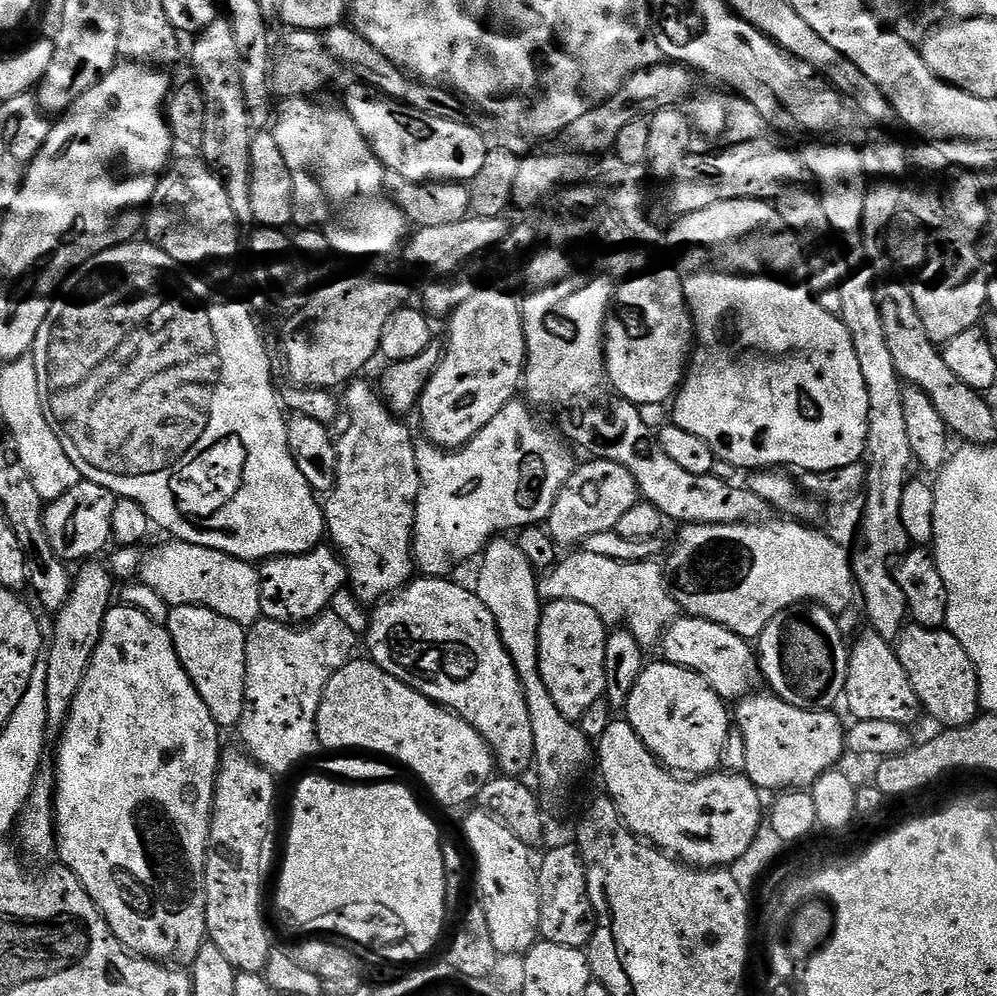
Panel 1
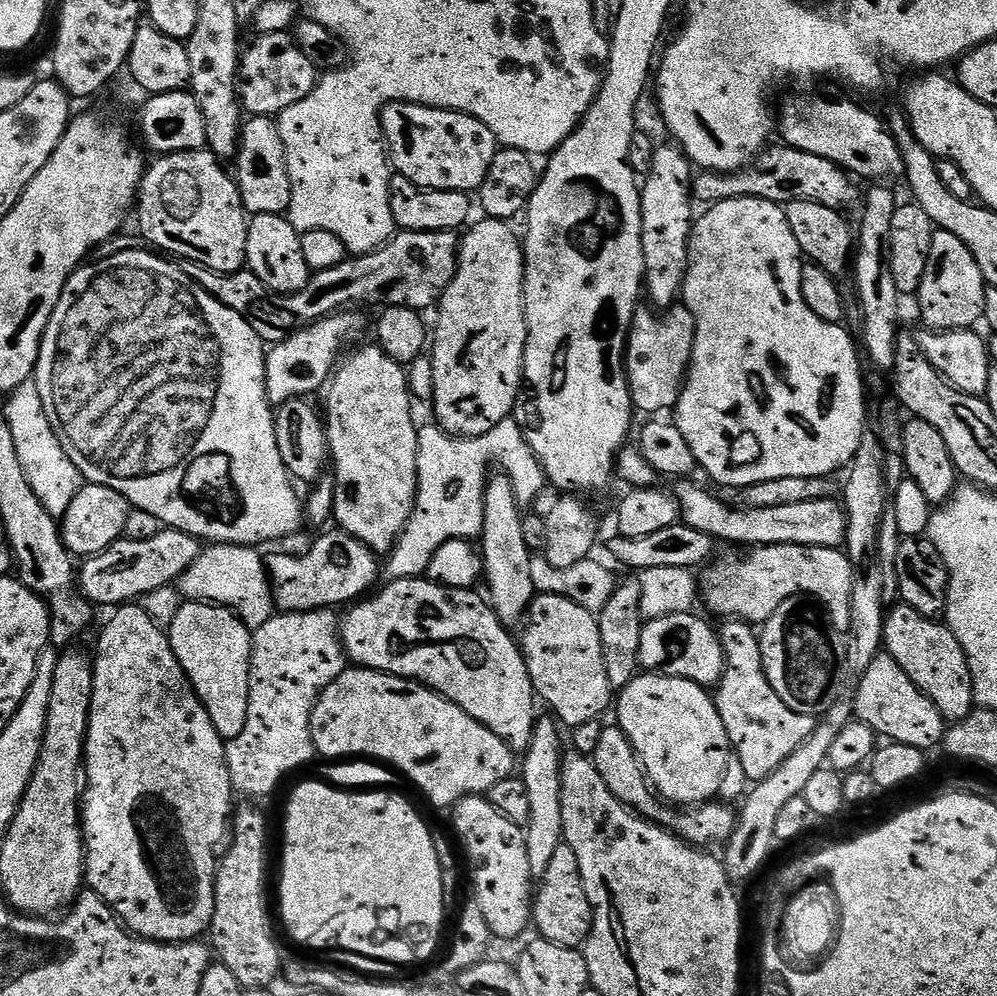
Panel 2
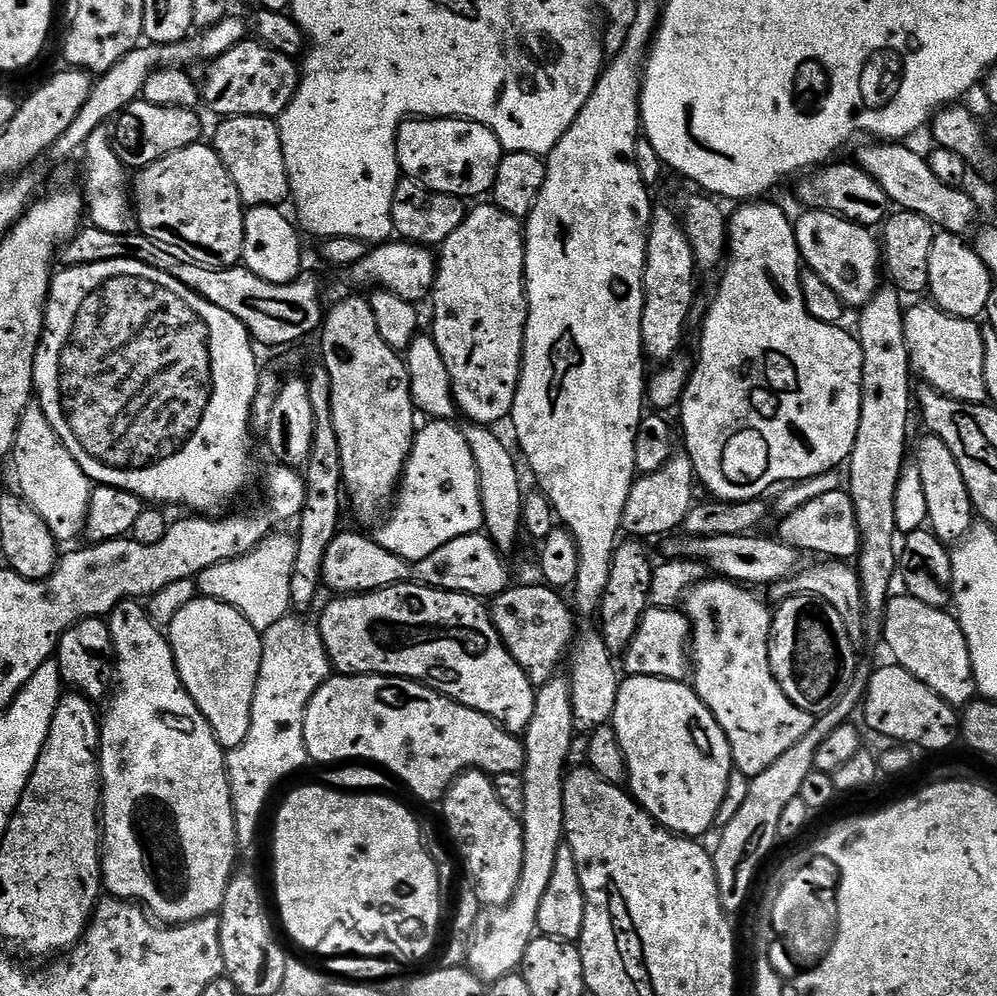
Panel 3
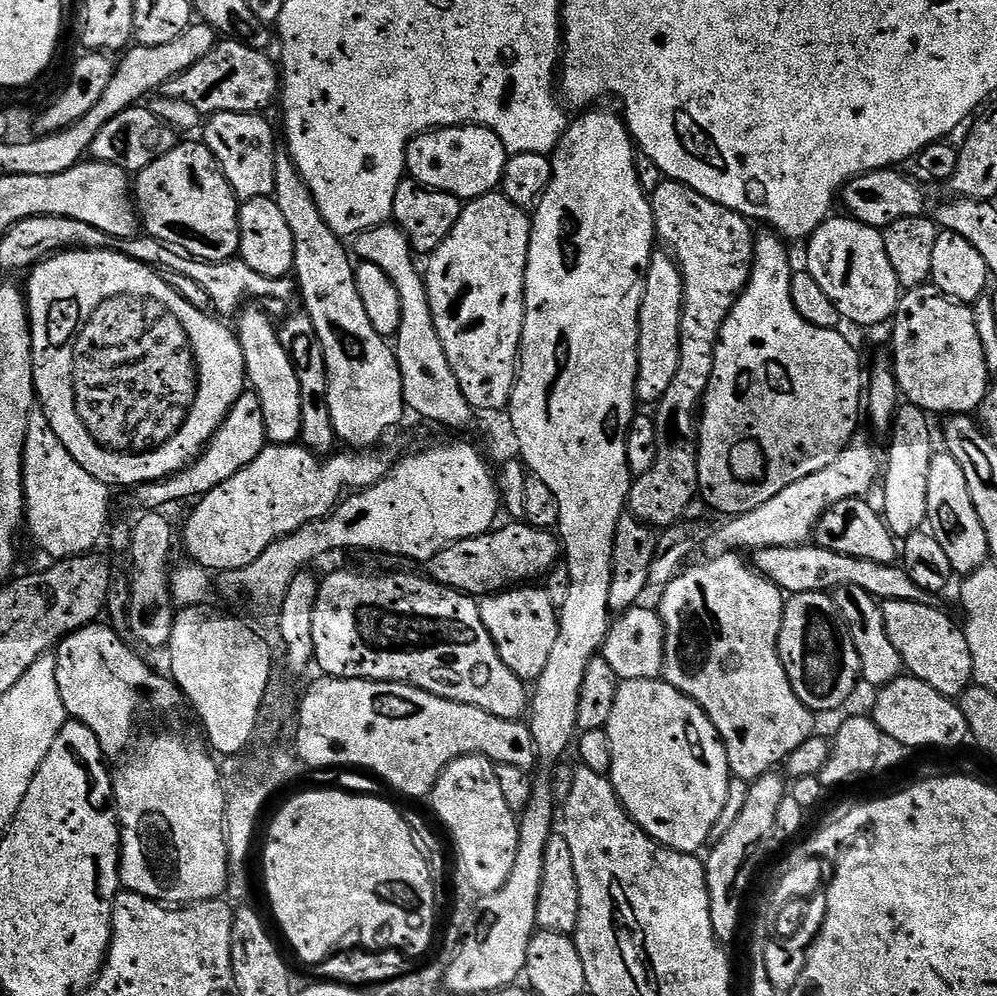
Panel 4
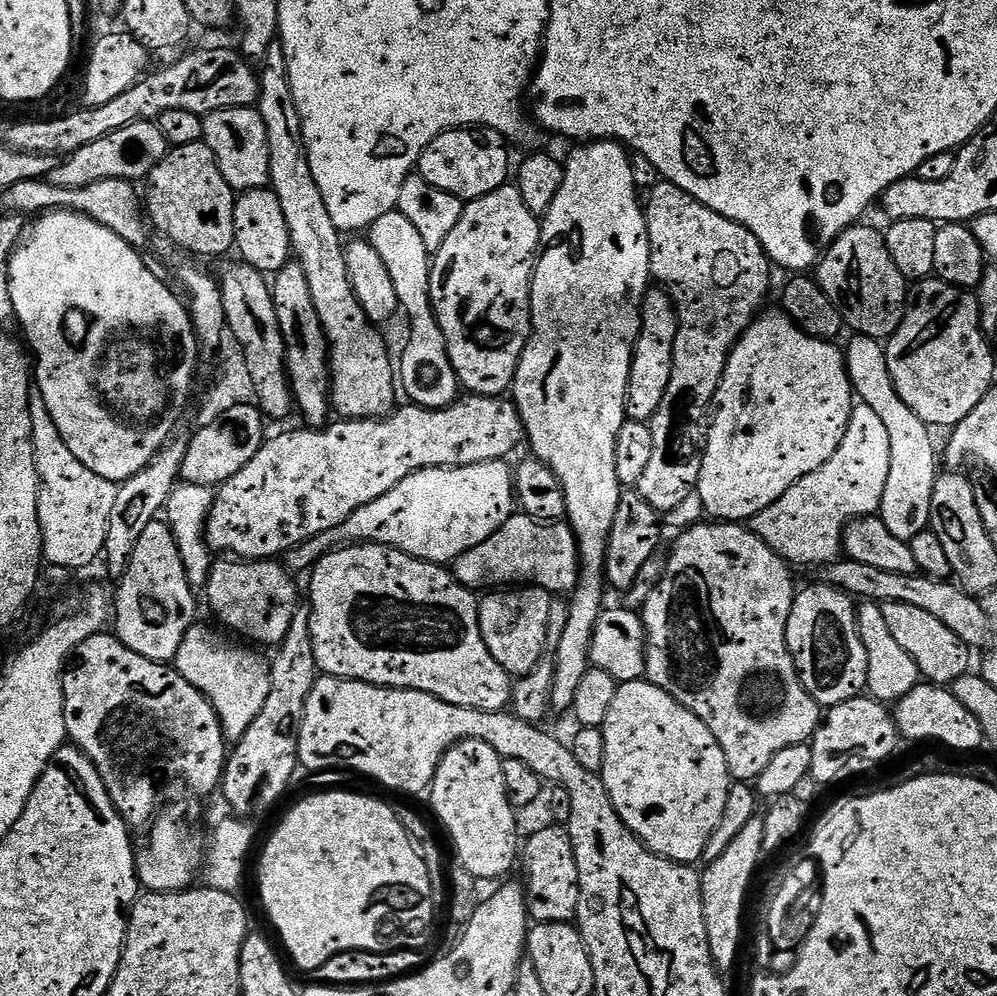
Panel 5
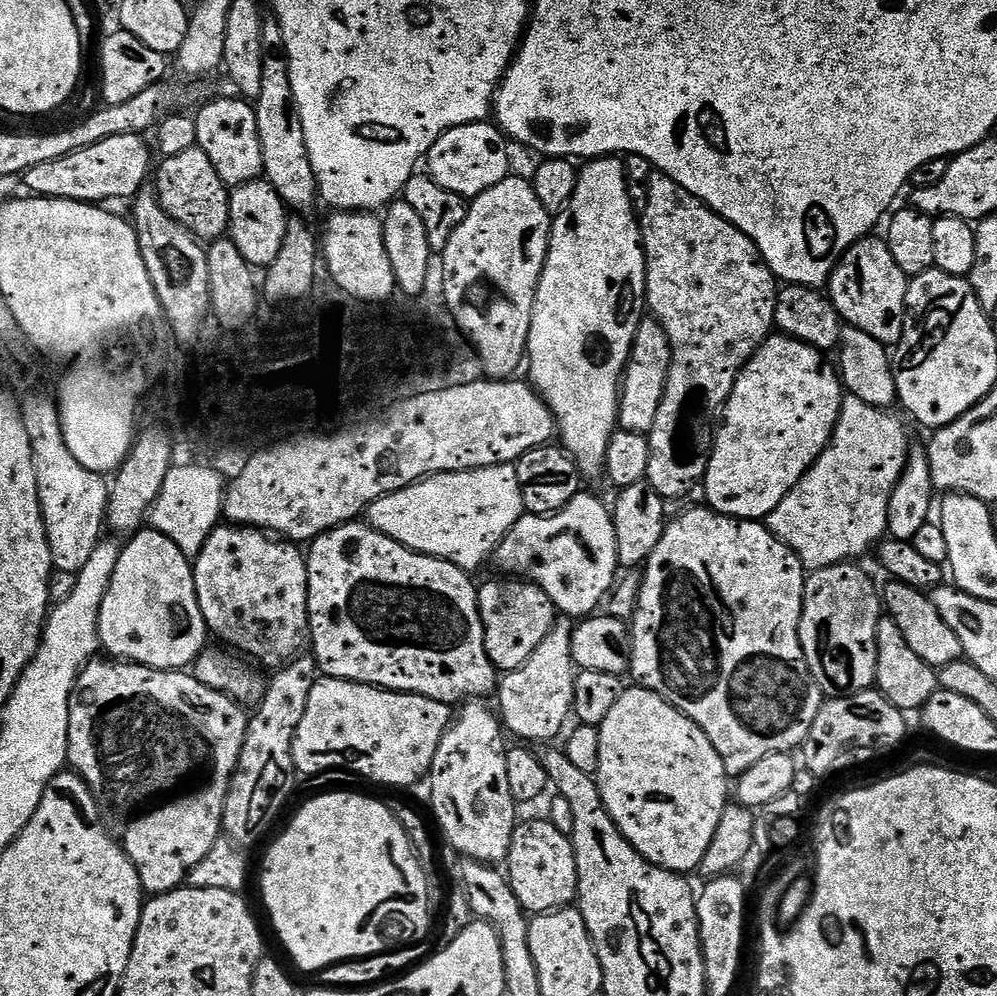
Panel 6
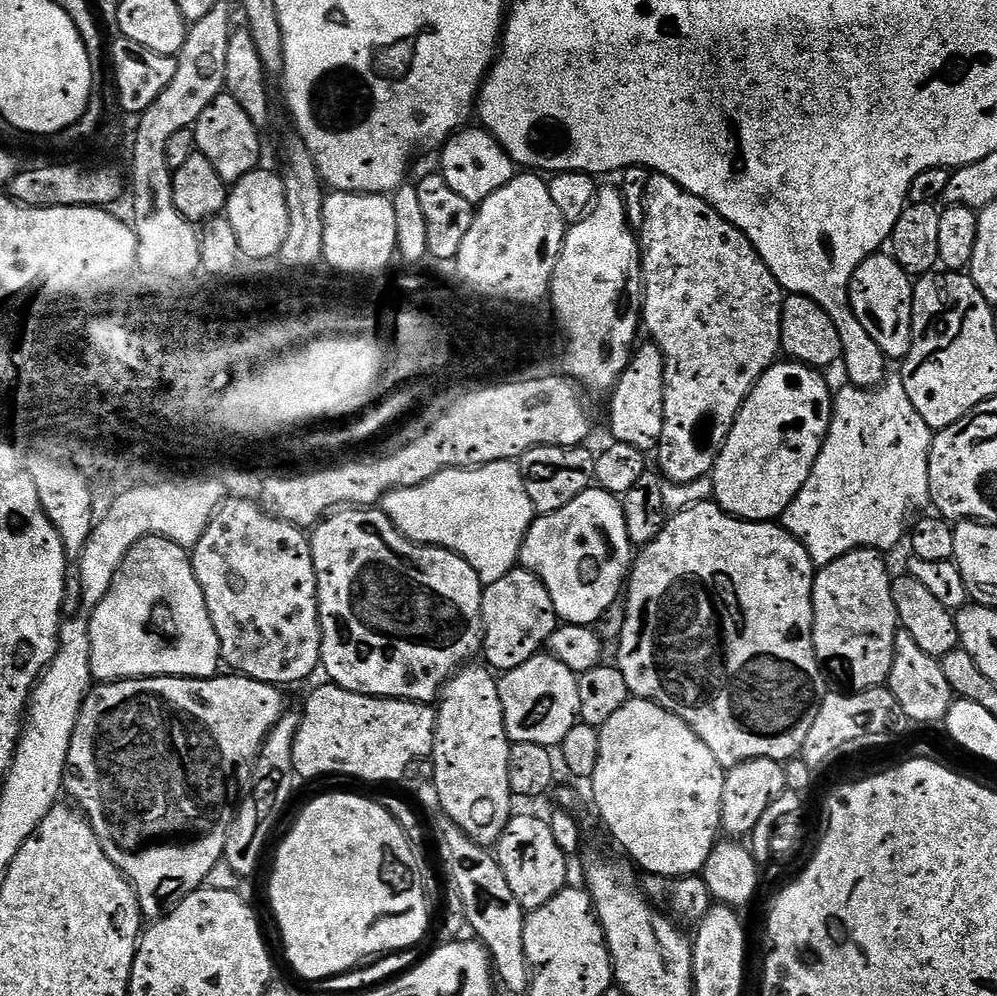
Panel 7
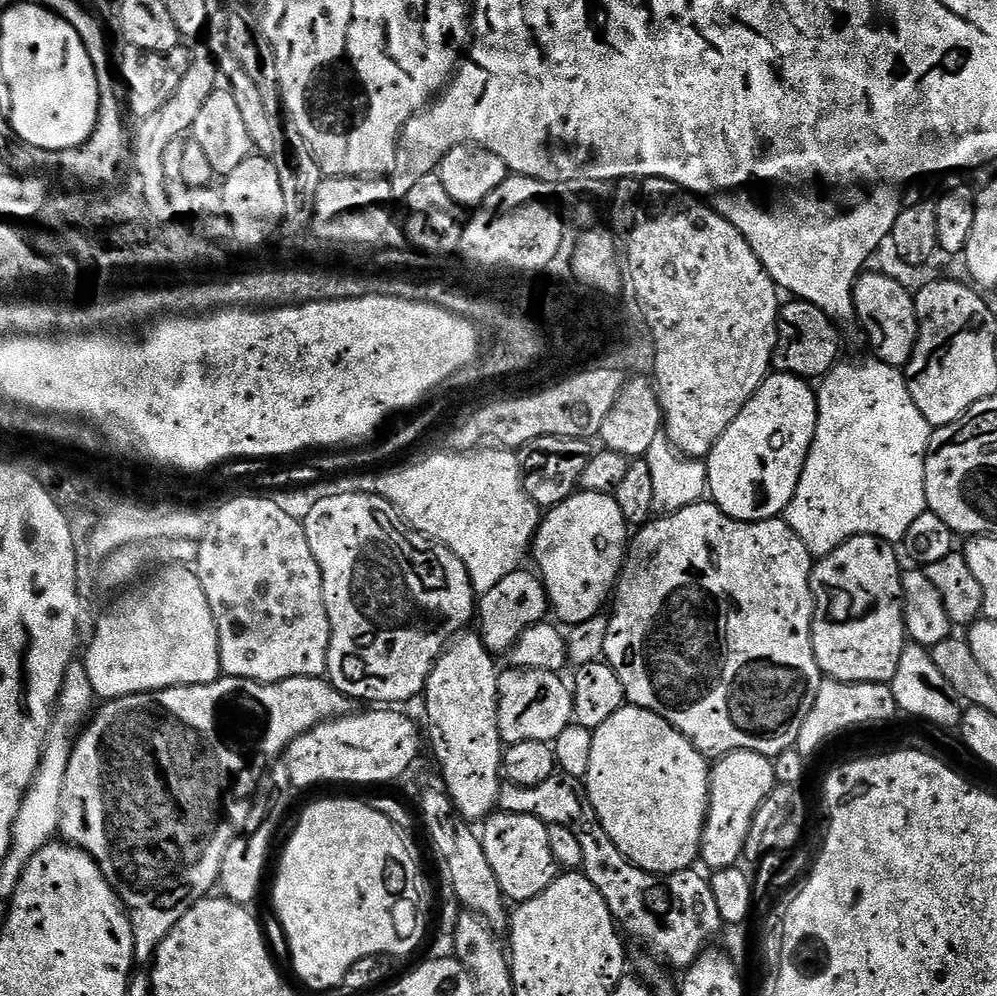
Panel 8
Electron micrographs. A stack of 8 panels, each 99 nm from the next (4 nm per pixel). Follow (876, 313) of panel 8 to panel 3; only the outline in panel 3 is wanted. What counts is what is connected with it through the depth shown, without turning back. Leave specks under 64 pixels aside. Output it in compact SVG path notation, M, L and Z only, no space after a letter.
M819 210L801 211L800 217L795 217L794 227L796 229L796 241L800 251L800 259L806 265L807 271L818 274L834 294L849 309L859 310L870 302L870 298L881 287L880 272L882 276L882 248L872 235L873 229L865 228L863 224L855 224L852 220L847 220L841 216L835 216L829 212Z

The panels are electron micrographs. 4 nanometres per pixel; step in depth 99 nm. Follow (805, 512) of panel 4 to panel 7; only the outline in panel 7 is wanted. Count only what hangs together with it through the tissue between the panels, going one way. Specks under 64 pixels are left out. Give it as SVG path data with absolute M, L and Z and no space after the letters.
M892 374L885 379L884 383L876 385L874 388L854 388L844 386L841 392L835 393L832 401L832 421L828 427L828 435L824 437L824 445L810 470L810 478L802 486L802 490L790 502L790 506L784 511L782 517L782 527L802 546L806 546L806 554L810 554L813 564L823 566L842 558L846 553L853 552L856 548L874 548L881 554L888 554L888 551L896 543L903 541L906 536L906 524L904 528L904 515L911 510L915 504L929 503L928 499L928 459L932 449L933 429L922 422L922 414L914 410L914 402L910 402L910 397L906 395L906 386L902 386L902 378L899 374Z

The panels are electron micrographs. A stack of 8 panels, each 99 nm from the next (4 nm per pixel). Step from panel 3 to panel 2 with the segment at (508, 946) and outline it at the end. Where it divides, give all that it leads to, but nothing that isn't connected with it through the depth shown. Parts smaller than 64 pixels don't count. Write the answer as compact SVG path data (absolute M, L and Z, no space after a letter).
M552 718L537 719L532 745L522 760L522 779L530 794L530 818L526 825L526 854L530 854L533 877L538 878L546 870L550 857L564 838L564 800L560 797L560 732L557 721Z

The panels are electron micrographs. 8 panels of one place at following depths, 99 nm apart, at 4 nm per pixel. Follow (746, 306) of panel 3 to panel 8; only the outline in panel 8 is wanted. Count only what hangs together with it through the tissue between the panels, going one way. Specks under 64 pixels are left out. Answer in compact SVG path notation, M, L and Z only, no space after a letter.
M785 372L769 374L706 457L711 503L742 522L777 519L798 490L817 418L816 392L809 381Z

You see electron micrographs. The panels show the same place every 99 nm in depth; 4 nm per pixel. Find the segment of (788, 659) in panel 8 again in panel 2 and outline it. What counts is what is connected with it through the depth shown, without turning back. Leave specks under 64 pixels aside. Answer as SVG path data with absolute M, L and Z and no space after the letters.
M733 619L721 624L724 625L719 625L718 635L720 643L724 645L726 667L724 677L721 678L714 692L716 709L722 718L722 726L726 726L731 751L738 758L738 762L742 762L742 770L746 770L748 781L765 780L771 772L778 770L778 766L782 766L782 762L786 762L786 758L790 758L790 754L794 754L794 750L798 750L798 746L802 746L802 742L806 742L806 738L810 738L817 717L798 714L790 710L790 706L786 706L786 702L782 702L782 698L774 694L764 673L764 664L760 660L762 658L760 638L753 625Z

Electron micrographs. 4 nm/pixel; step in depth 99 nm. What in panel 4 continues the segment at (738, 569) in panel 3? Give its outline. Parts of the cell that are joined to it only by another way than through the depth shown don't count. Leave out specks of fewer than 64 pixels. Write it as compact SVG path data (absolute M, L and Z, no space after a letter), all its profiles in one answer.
M813 543L799 544L793 548L762 548L755 553L754 566L764 576L774 581L785 594L797 592L826 592L858 586L866 594L885 600L924 600L926 593L910 578L903 567L896 564L866 562L866 558L850 558L850 554L838 554L829 548Z

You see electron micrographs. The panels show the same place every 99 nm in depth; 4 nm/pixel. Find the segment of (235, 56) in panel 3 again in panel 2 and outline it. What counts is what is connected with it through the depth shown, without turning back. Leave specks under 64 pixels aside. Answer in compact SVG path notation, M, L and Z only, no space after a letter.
M291 31L275 32L265 36L257 35L252 45L243 49L240 57L240 75L238 91L243 111L249 117L271 116L279 117L294 102L302 102L306 94L316 89L318 70L302 54L296 45L296 37Z

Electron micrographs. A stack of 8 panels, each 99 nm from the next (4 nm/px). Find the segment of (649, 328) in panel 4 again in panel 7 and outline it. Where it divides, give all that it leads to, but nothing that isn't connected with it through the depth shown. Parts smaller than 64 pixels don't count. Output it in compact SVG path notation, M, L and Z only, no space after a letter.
M651 342L642 344L629 355L628 365L624 367L624 371L616 379L615 388L611 389L612 405L608 408L608 424L612 427L611 439L615 443L634 446L639 452L648 454L659 448L662 436L662 422L664 421L664 355L658 345Z

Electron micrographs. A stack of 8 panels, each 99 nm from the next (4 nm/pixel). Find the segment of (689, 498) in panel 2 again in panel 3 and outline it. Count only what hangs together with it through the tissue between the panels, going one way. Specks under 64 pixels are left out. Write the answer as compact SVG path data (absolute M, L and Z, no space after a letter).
M847 491L818 494L818 498L806 502L806 506L798 506L798 510L794 510L779 522L779 540L796 549L797 553L813 552L816 558L827 558L832 562L852 562L859 557L858 518L854 514L854 504Z

